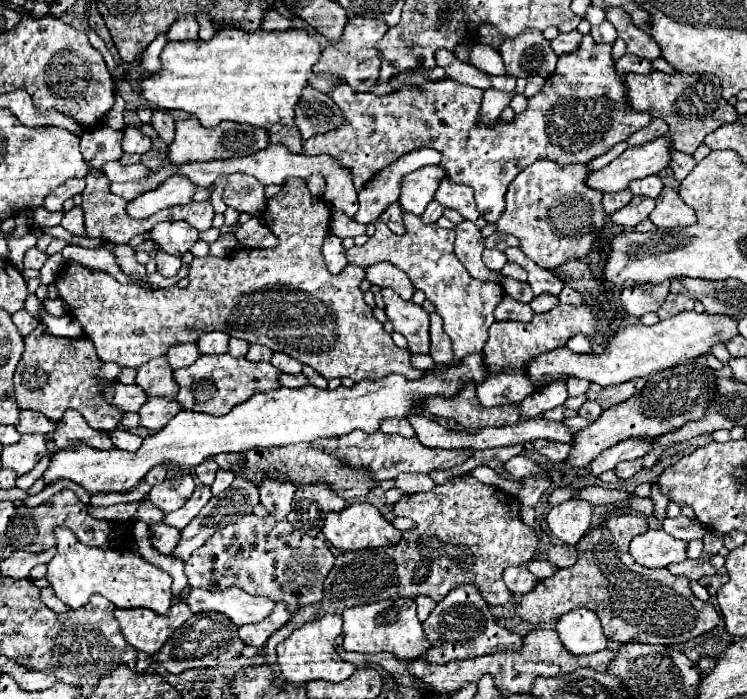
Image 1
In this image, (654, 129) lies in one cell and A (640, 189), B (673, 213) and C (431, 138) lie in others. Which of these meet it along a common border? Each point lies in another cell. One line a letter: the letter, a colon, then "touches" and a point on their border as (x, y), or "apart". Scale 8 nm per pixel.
A: apart
B: apart
C: touches (639, 129)

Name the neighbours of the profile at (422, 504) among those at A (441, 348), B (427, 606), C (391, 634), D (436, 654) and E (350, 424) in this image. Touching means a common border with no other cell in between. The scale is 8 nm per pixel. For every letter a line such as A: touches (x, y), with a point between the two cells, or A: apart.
A: apart
B: touches (428, 596)
C: touches (378, 601)
D: touches (475, 587)
E: apart

